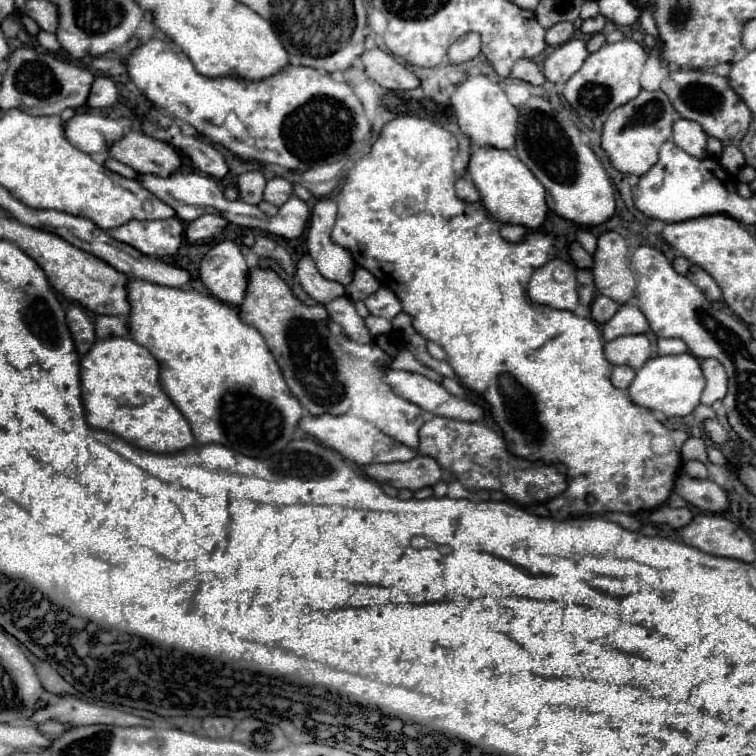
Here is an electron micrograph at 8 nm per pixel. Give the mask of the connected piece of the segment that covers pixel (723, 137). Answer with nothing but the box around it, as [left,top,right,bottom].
[660,70,752,146]

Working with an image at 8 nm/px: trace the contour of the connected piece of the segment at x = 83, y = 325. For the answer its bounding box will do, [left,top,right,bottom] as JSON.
[68,304,96,356]

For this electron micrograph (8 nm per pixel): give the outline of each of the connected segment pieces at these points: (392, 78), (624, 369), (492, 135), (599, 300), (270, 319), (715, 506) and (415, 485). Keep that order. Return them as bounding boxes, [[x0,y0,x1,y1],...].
[[360,48,420,90],[612,366,636,390],[452,74,518,150],[592,296,618,324],[240,268,352,416],[674,472,730,514],[364,454,442,492]]

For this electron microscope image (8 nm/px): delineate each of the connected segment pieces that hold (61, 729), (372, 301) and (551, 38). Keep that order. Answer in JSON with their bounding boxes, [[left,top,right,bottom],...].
[[38,720,68,738],[366,287,402,318],[546,22,574,46]]

